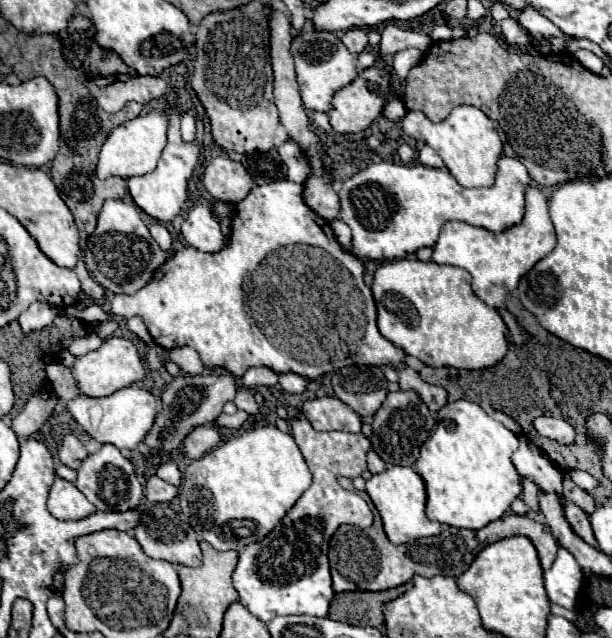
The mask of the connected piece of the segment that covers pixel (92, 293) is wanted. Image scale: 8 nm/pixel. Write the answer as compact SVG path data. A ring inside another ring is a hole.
M77 263L75 273L77 273L79 281L81 281L81 291L83 291L89 299L93 299L95 303L101 303L101 301L105 299L105 289L103 289L103 287L89 275L85 263Z

